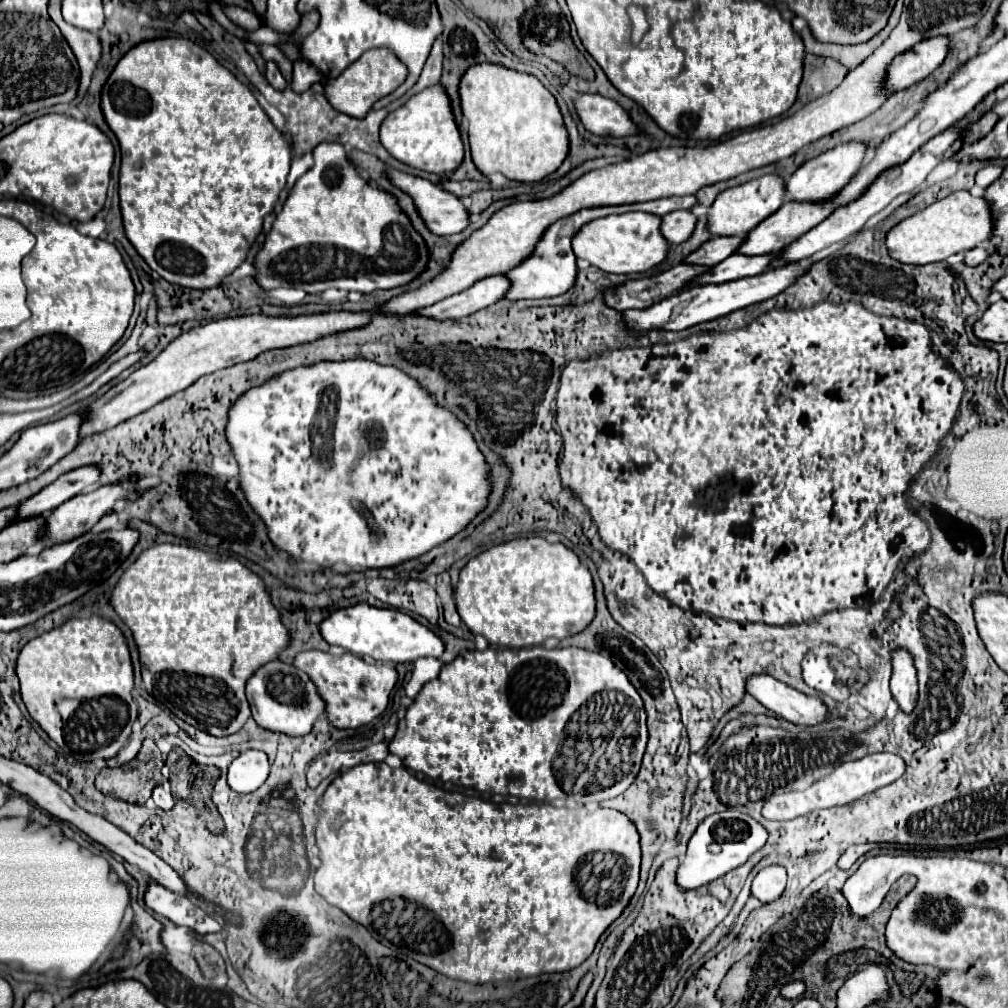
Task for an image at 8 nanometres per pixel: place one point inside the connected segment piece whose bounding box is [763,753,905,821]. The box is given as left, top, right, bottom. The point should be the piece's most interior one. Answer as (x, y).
(850, 781)

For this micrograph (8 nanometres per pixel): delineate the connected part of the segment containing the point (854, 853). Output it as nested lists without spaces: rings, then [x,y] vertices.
[[[853,845],[853,847],[849,847],[841,857],[839,857],[839,861],[837,861],[837,867],[839,869],[843,869],[843,871],[847,871],[861,855],[865,855],[867,851],[871,851],[875,845]]]

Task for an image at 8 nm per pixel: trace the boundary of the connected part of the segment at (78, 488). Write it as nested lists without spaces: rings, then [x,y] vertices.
[[[81,467],[61,475],[55,483],[47,485],[37,495],[29,497],[17,507],[17,519],[31,519],[37,515],[47,515],[61,503],[69,501],[77,493],[89,493],[99,487],[99,469],[97,467]]]

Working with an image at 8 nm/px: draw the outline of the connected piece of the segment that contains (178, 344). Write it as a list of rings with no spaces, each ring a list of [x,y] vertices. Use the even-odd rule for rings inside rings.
[[[331,311],[321,315],[301,315],[301,317],[267,317],[267,315],[237,315],[215,319],[199,329],[191,329],[181,333],[173,343],[169,343],[157,359],[133,371],[125,381],[111,387],[103,397],[83,407],[83,423],[81,423],[81,439],[103,433],[143,411],[161,403],[163,399],[187,389],[201,375],[231,367],[241,361],[255,359],[261,351],[279,349],[299,343],[315,341],[323,335],[337,333],[343,329],[355,329],[369,323],[369,313],[347,313],[347,311]]]

